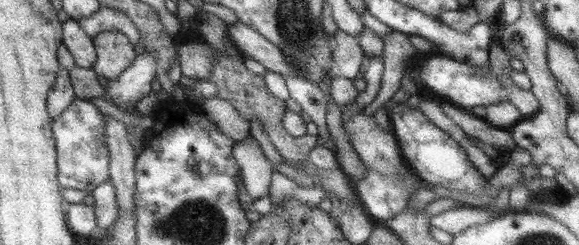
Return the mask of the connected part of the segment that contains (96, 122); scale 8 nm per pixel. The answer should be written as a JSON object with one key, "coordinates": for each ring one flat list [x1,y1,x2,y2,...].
{"coordinates":[[75,98,75,101,52,120,52,132,56,143,58,182,61,187,85,190,91,193,110,177,110,151,105,145,104,114,95,100]]}

